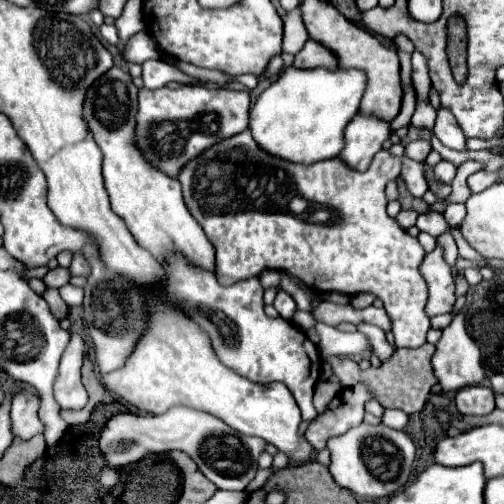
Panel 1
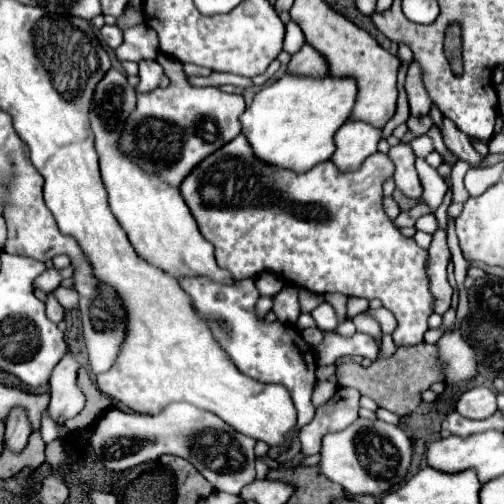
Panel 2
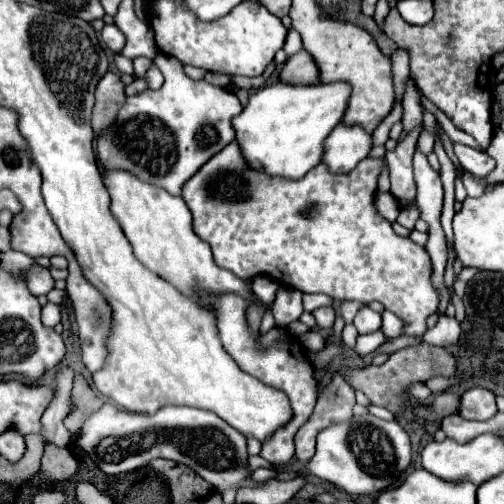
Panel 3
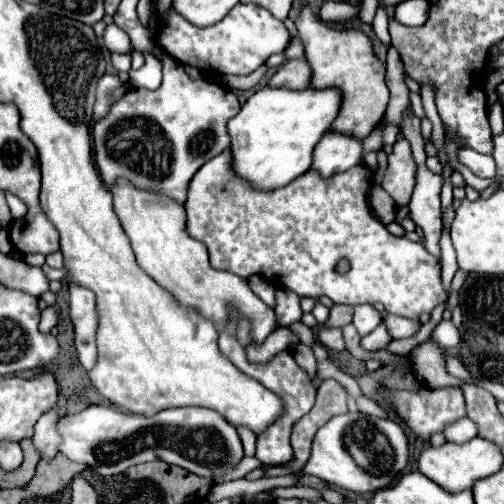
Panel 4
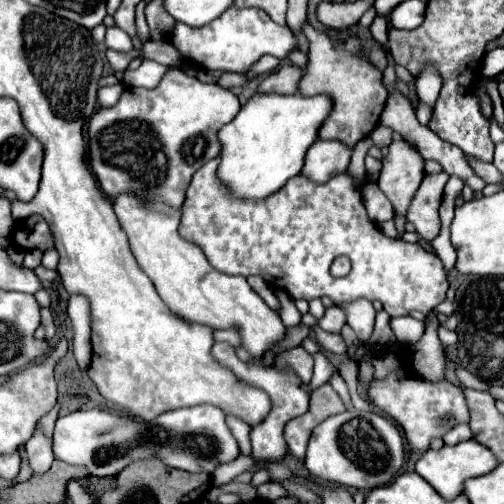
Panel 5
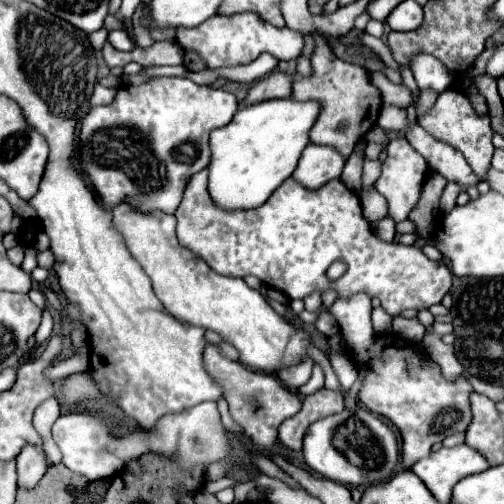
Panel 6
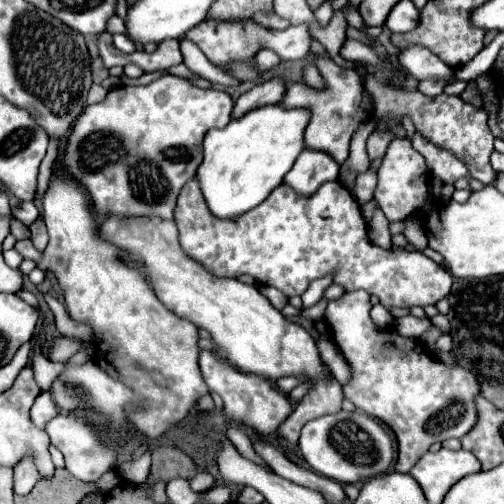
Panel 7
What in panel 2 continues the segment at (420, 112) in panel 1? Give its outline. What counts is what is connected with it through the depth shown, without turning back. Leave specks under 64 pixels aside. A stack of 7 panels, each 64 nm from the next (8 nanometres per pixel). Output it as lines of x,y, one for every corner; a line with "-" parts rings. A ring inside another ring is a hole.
430,116
410,118
406,124
408,124
408,130
410,130
414,136
420,136
420,134
426,134
426,132
428,132
428,128
432,126
432,118
430,118

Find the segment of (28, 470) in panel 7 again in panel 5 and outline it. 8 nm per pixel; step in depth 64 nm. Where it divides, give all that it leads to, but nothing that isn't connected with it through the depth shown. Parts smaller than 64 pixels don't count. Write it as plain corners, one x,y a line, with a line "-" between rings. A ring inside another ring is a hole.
36,428
36,434
32,436
32,440
28,440
28,444
26,444
26,458
28,458
30,470
34,476
44,474
54,460
52,444
38,428

